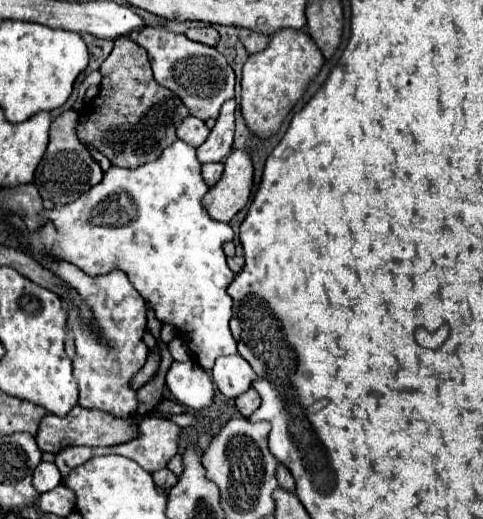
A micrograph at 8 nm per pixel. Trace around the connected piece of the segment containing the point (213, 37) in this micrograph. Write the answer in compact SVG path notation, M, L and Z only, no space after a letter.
M189 28L185 32L185 36L189 40L195 40L195 42L201 42L201 44L209 44L209 46L217 46L219 42L219 32L215 28Z

